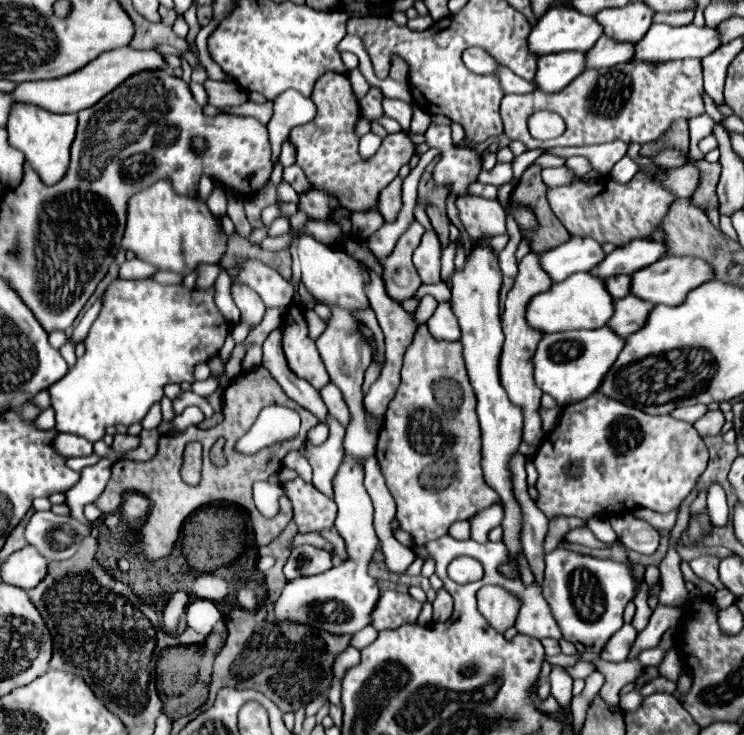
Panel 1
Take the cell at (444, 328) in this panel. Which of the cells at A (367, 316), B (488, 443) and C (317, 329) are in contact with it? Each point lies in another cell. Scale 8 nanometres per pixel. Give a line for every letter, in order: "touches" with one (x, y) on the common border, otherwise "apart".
A: apart
B: touches (456, 320)
C: apart

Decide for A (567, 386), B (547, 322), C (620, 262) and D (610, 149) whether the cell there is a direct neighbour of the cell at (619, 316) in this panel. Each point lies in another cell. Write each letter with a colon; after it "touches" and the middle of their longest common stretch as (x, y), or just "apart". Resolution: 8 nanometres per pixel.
A: touches (615, 332)
B: touches (613, 312)
C: apart
D: apart

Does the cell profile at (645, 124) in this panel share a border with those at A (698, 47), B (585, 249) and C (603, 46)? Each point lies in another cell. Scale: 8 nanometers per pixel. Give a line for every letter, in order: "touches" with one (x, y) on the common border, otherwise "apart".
A: touches (667, 60)
B: apart
C: touches (610, 65)

